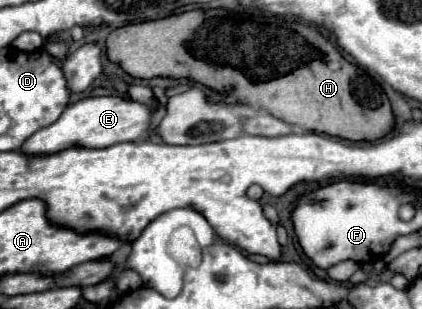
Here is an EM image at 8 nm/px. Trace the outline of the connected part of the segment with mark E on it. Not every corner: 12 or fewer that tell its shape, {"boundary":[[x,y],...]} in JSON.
{"boundary":[[117,95],[71,103],[21,151],[139,143],[153,107]]}

